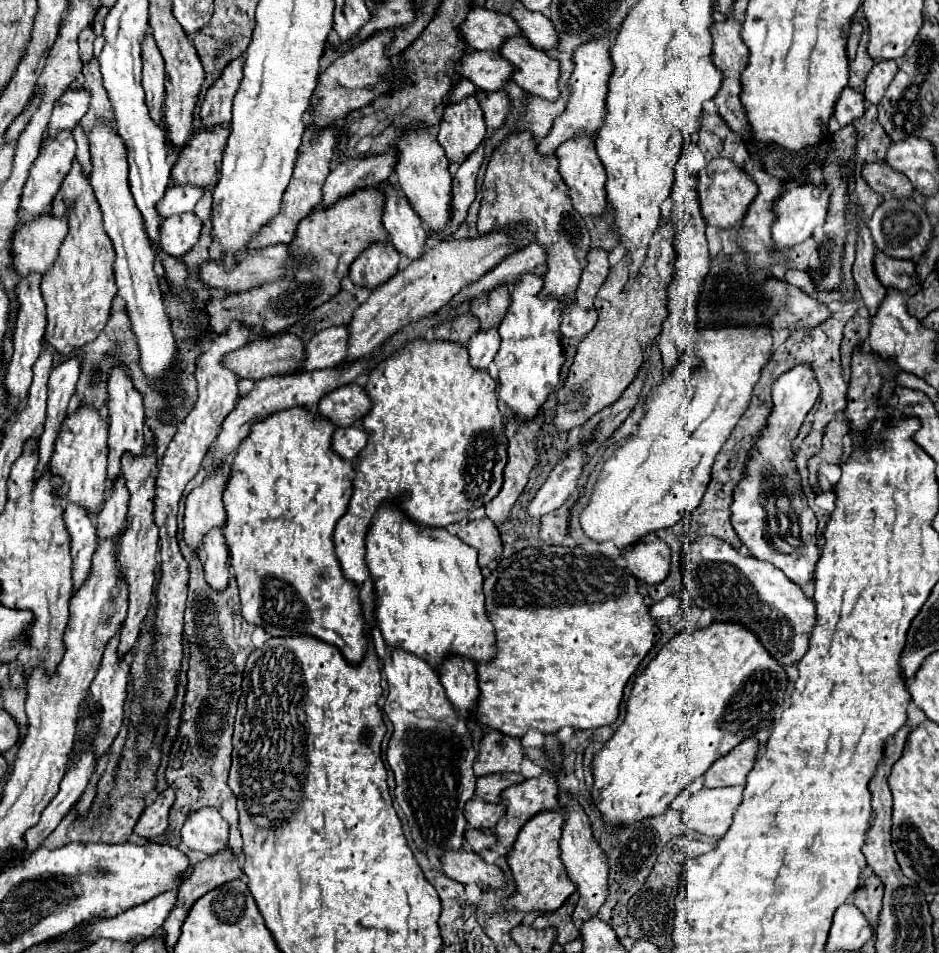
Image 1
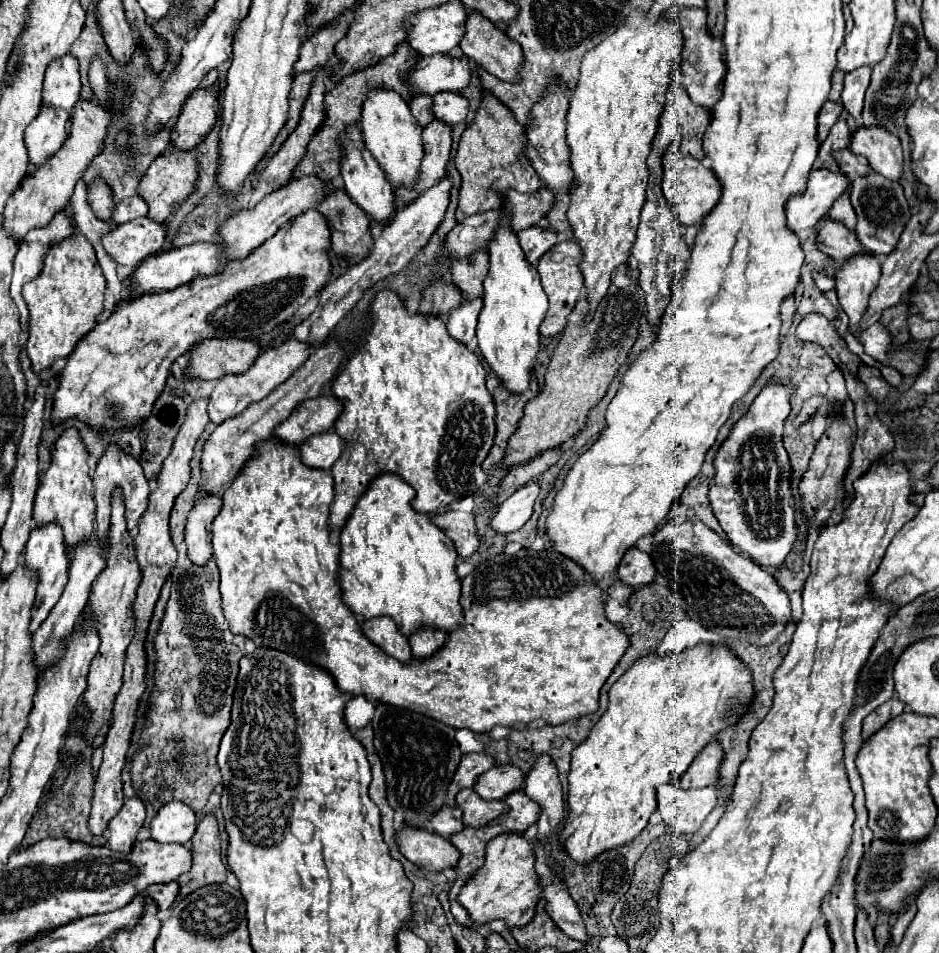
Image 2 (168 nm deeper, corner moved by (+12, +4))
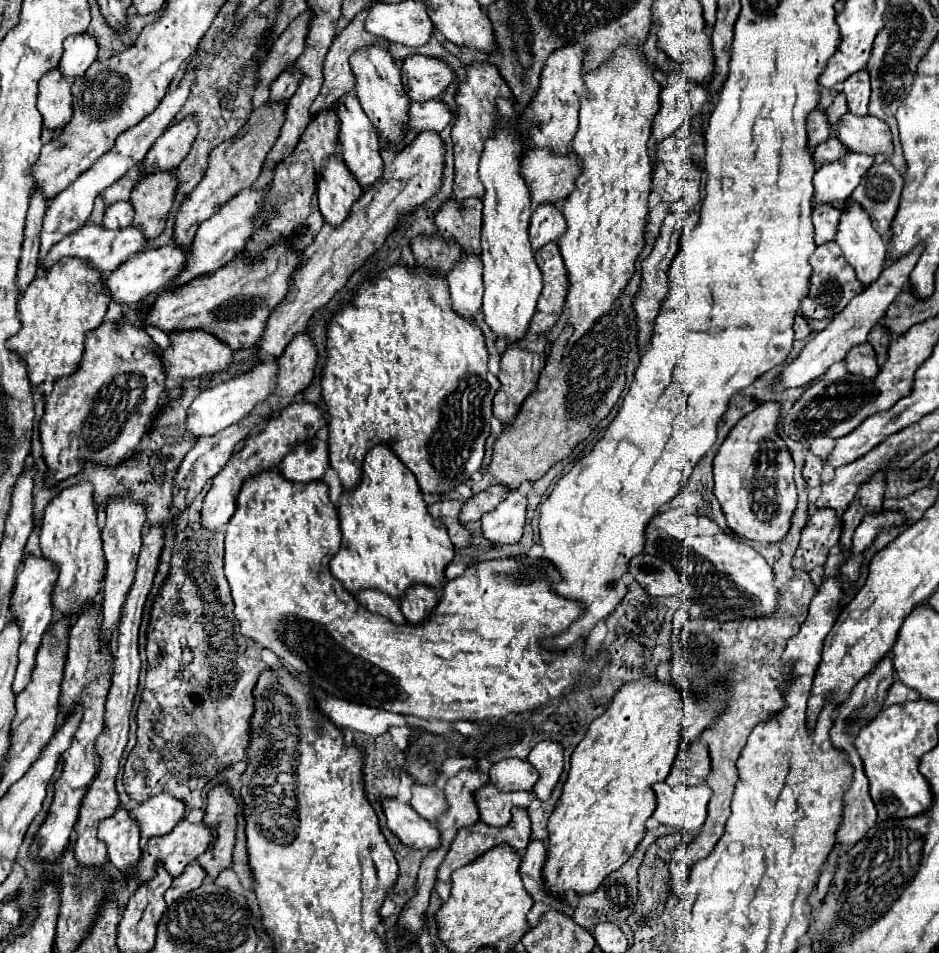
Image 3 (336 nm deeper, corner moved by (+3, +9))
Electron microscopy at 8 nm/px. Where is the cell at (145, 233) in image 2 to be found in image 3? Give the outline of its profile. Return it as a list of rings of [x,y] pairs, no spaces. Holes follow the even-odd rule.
[[[85,225],[85,227],[81,227],[81,231],[75,231],[73,235],[67,235],[65,239],[61,239],[61,243],[57,243],[57,247],[53,247],[53,251],[49,251],[49,259],[45,259],[45,263],[39,263],[39,265],[43,269],[49,269],[61,257],[81,257],[81,259],[89,261],[93,267],[101,269],[103,273],[111,273],[119,265],[123,265],[129,259],[129,255],[135,255],[137,251],[141,251],[145,241],[147,239],[145,239],[143,229],[135,227],[135,225],[129,225],[123,229],[105,229],[101,225]]]

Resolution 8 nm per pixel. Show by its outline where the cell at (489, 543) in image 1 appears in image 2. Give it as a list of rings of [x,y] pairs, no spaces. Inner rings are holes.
[[[438,512],[432,516],[432,522],[446,532],[446,536],[454,542],[458,556],[468,558],[472,552],[476,552],[476,548],[480,546],[480,540],[476,536],[476,522],[474,522],[474,514],[466,514],[466,512]]]

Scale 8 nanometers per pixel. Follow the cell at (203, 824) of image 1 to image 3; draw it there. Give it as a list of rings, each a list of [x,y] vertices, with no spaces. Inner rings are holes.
[[[167,793],[153,795],[153,799],[147,799],[131,811],[141,827],[141,837],[147,839],[171,833],[173,827],[185,819],[185,803]]]

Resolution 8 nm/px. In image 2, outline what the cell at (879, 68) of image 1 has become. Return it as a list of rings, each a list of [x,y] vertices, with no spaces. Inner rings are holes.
[[[856,68],[856,72],[850,72],[844,76],[844,88],[842,88],[842,106],[844,110],[854,116],[856,120],[862,114],[862,102],[864,92],[870,84],[870,68]]]

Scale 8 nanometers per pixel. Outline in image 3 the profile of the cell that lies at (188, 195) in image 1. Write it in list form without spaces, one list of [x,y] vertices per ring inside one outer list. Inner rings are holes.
[[[117,201],[113,203],[103,219],[103,227],[109,229],[119,229],[119,227],[129,227],[135,217],[135,207],[131,201]]]

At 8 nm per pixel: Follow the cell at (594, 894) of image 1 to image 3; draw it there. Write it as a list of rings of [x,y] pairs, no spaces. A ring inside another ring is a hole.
[[[541,741],[533,747],[527,759],[539,771],[539,781],[533,787],[533,793],[539,801],[547,801],[563,773],[563,747],[555,741]]]

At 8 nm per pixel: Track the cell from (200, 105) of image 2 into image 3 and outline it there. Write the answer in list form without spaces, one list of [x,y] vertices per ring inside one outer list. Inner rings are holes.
[[[189,115],[189,119],[175,123],[173,127],[169,127],[169,131],[165,131],[165,135],[161,135],[161,139],[157,139],[143,161],[147,171],[173,171],[179,167],[199,131],[199,123],[193,117],[195,115]]]

